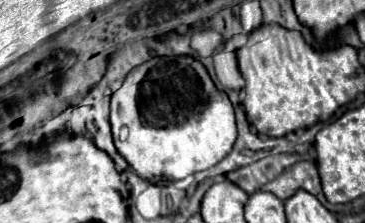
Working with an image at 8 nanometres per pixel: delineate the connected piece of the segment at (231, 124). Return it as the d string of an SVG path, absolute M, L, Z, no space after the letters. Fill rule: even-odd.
M177 55L177 57L151 57L145 63L133 67L125 77L123 85L111 95L111 131L117 151L125 157L125 161L133 167L133 171L143 179L157 181L177 181L193 175L197 171L205 171L217 165L233 147L237 139L235 113L233 105L225 91L219 91L211 81L205 65L193 55ZM121 127L129 129L127 139L119 139Z

